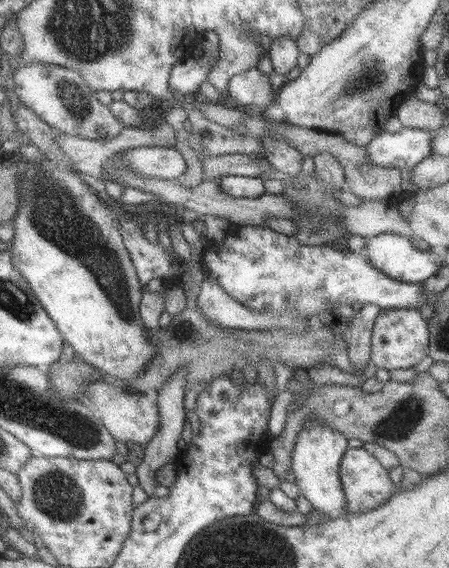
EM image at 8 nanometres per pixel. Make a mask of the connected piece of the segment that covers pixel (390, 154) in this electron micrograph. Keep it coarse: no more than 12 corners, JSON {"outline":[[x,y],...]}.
{"outline":[[401,127],[368,140],[375,167],[411,169],[431,155],[433,131]]}

